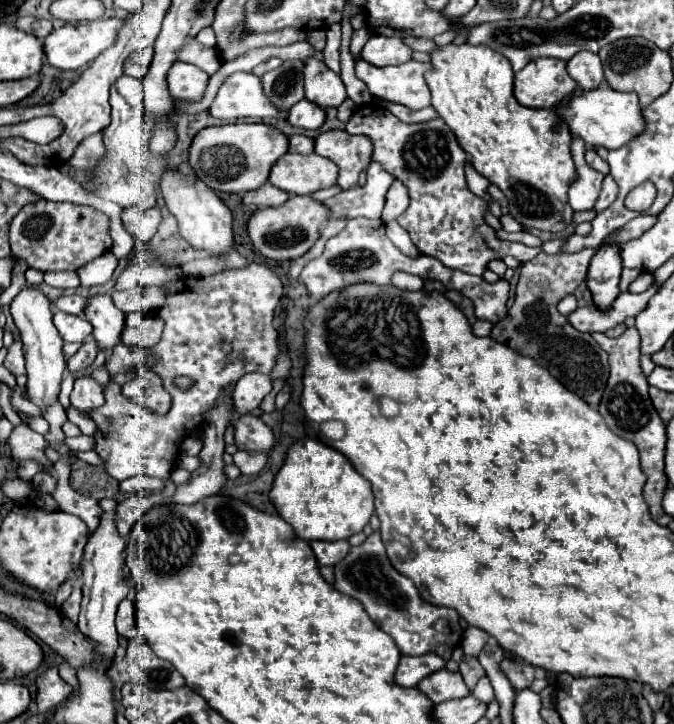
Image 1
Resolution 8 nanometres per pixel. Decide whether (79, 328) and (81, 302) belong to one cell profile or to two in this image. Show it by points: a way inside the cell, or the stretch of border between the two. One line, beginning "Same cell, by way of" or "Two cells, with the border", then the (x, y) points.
Two cells, with the border (53, 309), (58, 309), (71, 315), (78, 315), (79, 317), (84, 316)

